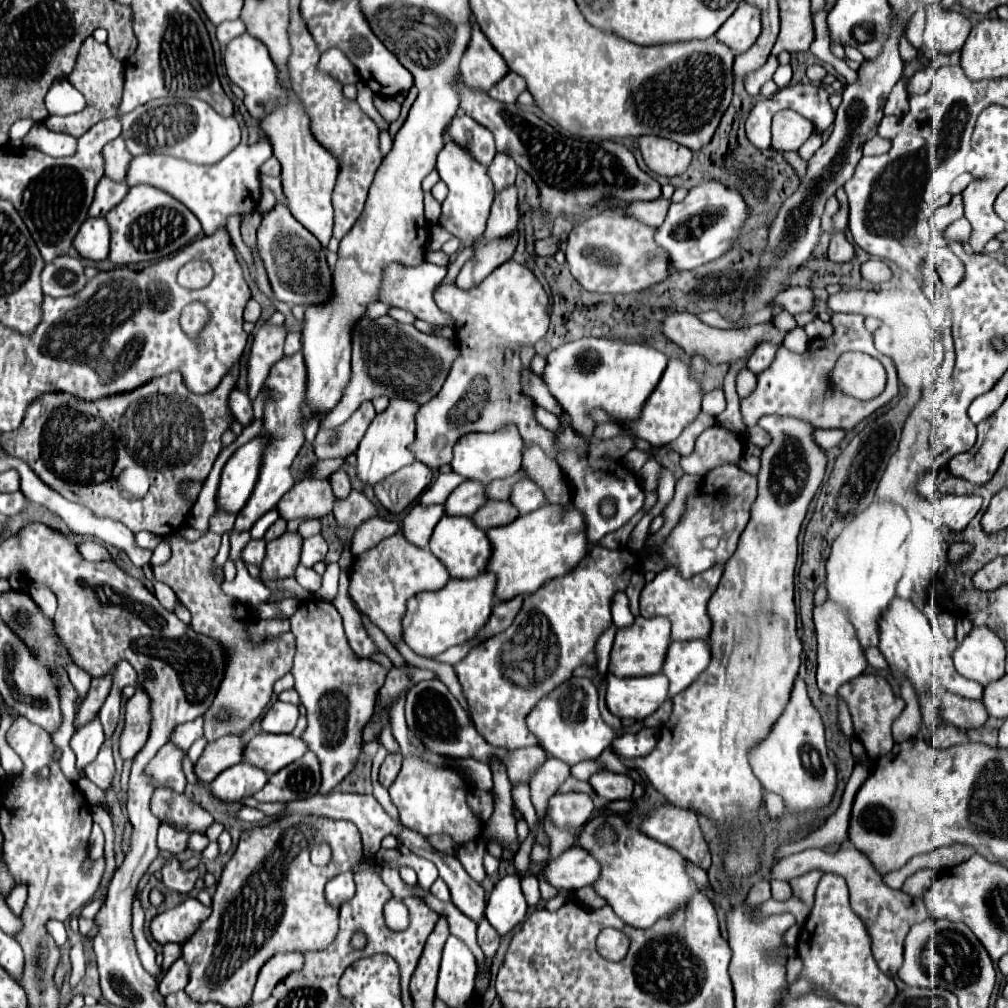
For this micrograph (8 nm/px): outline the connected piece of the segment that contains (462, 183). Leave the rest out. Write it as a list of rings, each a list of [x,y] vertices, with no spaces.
[[[447,141],[437,155],[437,171],[449,187],[449,193],[441,207],[439,223],[461,241],[483,235],[483,229],[489,219],[491,203],[495,197],[495,189],[487,175],[487,167],[479,165],[479,161],[475,161],[475,157],[467,153],[467,149],[463,149],[461,145],[455,145],[455,141]]]

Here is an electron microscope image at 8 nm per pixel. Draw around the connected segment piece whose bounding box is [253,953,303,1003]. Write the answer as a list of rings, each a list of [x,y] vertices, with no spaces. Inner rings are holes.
[[[279,953],[271,957],[259,971],[259,979],[257,979],[255,993],[253,993],[253,1003],[265,1001],[271,995],[271,991],[277,987],[279,981],[299,971],[301,967],[303,967],[303,955],[299,953]]]

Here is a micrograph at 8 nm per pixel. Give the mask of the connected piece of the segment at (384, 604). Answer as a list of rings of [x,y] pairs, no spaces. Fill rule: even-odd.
[[[395,533],[373,549],[359,555],[351,563],[349,575],[349,595],[355,599],[361,613],[365,613],[391,641],[393,647],[401,641],[401,617],[405,613],[405,603],[419,591],[437,591],[449,581],[445,565],[427,549],[411,545],[401,533]]]

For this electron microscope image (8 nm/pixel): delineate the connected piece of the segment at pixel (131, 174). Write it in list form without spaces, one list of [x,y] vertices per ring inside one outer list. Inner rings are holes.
[[[261,139],[253,145],[241,143],[215,165],[193,165],[193,163],[187,163],[177,157],[169,157],[169,155],[145,153],[145,155],[133,157],[133,161],[127,169],[125,183],[129,187],[141,185],[141,183],[155,185],[157,189],[171,193],[171,197],[181,201],[201,221],[203,233],[211,235],[219,227],[225,227],[229,215],[243,217],[251,211],[255,211],[257,201],[261,197],[259,167],[271,155],[273,155],[273,149],[267,139]]]

